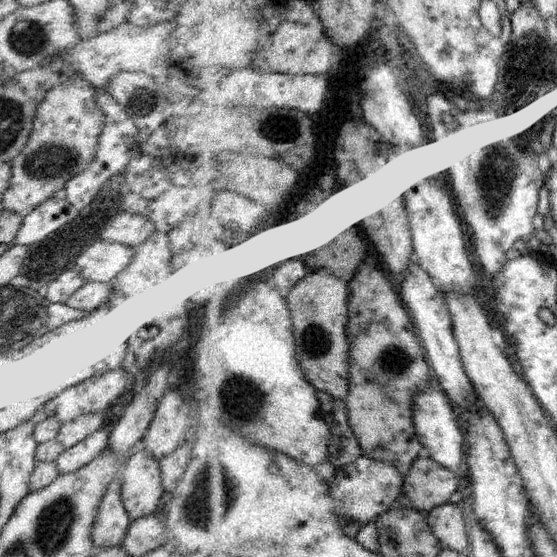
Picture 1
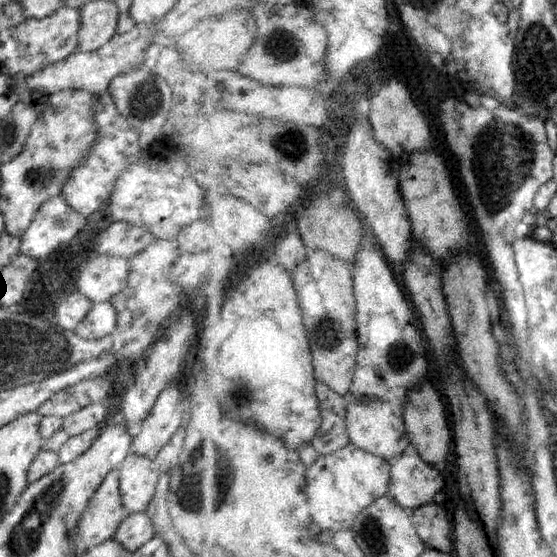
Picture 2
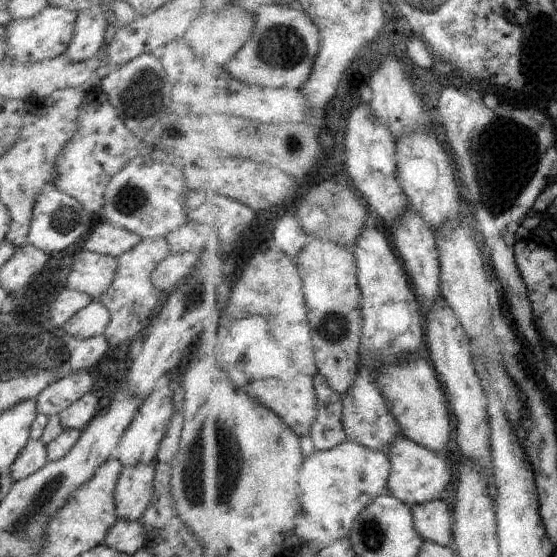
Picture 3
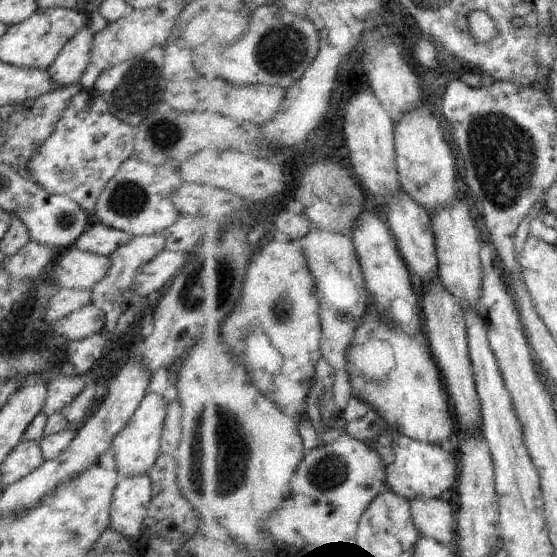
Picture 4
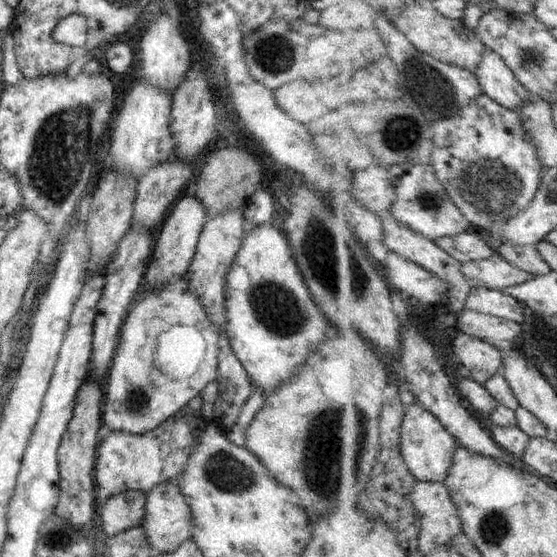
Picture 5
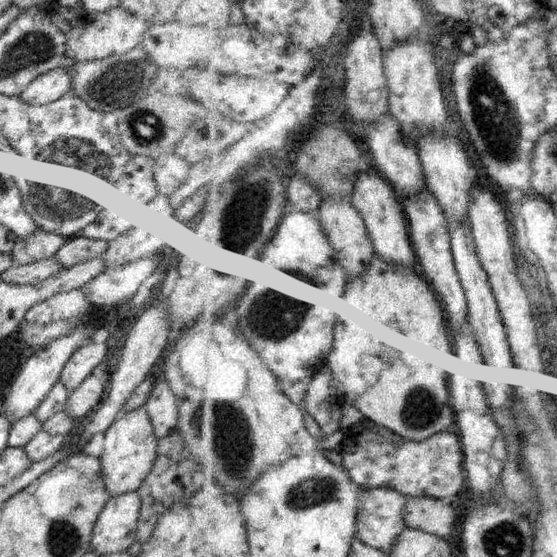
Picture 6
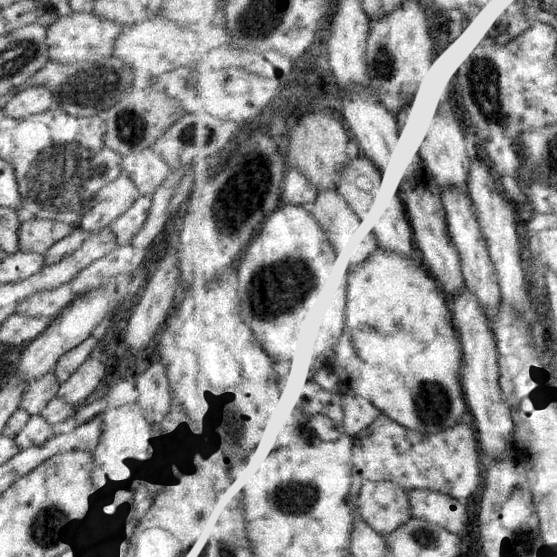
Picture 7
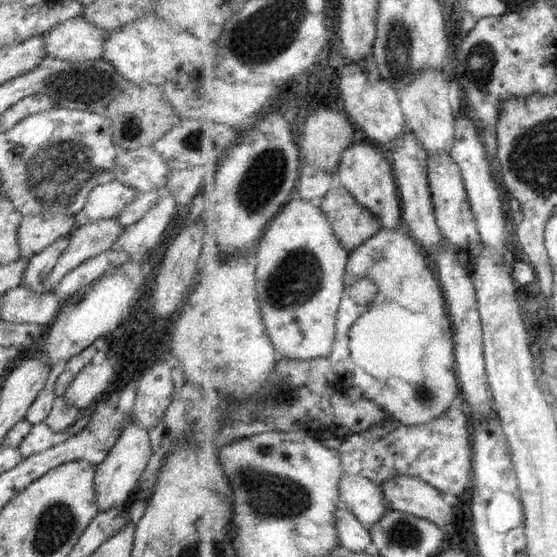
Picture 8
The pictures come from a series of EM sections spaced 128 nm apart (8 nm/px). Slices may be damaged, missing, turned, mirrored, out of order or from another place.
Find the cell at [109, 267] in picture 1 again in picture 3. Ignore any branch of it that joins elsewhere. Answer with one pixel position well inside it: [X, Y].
[90, 273]

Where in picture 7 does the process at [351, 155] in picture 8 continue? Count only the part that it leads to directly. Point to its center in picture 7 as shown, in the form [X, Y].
[363, 185]

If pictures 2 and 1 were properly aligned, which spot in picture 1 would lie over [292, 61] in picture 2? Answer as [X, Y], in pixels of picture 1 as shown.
[289, 50]

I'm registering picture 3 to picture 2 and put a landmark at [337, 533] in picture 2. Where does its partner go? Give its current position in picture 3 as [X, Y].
[334, 534]

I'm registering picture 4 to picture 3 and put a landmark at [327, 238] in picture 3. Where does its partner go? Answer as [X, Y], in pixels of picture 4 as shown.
[327, 238]

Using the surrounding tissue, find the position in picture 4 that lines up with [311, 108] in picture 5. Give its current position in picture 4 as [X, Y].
[242, 112]

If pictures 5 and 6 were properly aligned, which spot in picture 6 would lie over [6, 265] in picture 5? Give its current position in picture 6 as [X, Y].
[556, 255]

